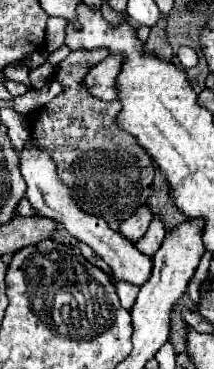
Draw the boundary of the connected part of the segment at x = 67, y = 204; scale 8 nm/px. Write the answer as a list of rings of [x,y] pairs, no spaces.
[[[28,140],[26,142],[26,148],[20,152],[20,172],[28,184],[28,190],[26,190],[26,198],[30,200],[32,208],[42,214],[42,216],[48,216],[56,222],[62,222],[64,228],[80,242],[86,242],[112,270],[112,278],[116,282],[120,280],[126,280],[134,286],[142,286],[150,280],[152,276],[152,258],[142,254],[140,250],[136,250],[136,246],[130,242],[130,240],[124,240],[118,232],[114,232],[104,220],[96,218],[96,216],[88,216],[86,212],[80,212],[80,208],[74,204],[74,200],[70,198],[68,194],[68,188],[64,188],[64,184],[60,182],[60,178],[56,176],[56,166],[54,162],[44,154],[44,152],[38,152],[32,142]]]

